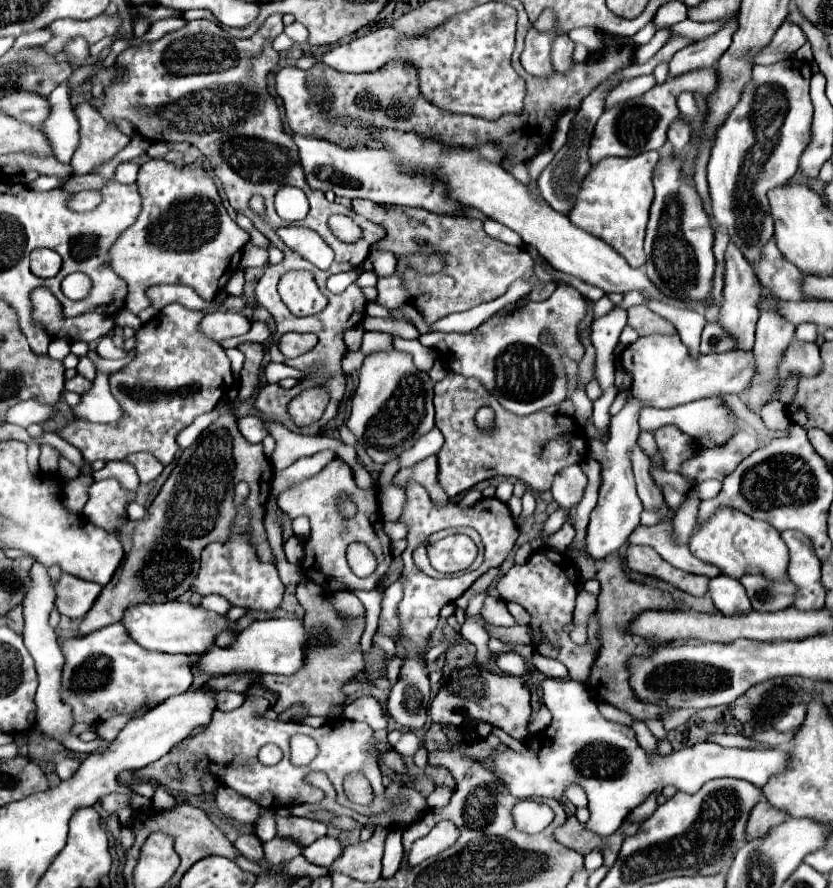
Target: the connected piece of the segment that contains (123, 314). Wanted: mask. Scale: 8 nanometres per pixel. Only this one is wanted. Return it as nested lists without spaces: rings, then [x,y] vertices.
[[[122,308],[119,311],[119,322],[115,322],[115,325],[124,325],[124,326],[136,326],[137,329],[140,329],[143,326],[143,322],[136,315],[132,314],[128,309]]]

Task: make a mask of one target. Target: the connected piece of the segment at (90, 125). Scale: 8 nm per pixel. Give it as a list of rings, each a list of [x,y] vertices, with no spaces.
[[[90,102],[78,104],[74,114],[80,122],[80,146],[71,159],[76,175],[88,174],[94,166],[112,160],[122,148],[128,146],[130,136],[122,134],[114,124],[104,120]]]

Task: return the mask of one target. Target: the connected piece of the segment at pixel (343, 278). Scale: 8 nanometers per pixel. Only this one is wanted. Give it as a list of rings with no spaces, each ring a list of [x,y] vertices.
[[[350,270],[350,272],[342,272],[342,274],[332,274],[326,282],[328,290],[332,294],[342,294],[354,280],[358,278],[358,272],[356,270]]]

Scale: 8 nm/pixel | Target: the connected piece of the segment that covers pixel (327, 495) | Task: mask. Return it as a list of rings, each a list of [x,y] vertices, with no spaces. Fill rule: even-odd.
[[[334,458],[332,462],[328,462],[316,476],[306,478],[298,484],[294,484],[290,490],[284,490],[278,496],[278,506],[282,508],[282,512],[288,518],[298,518],[298,516],[306,516],[310,520],[312,526],[312,534],[310,540],[306,542],[306,556],[304,556],[304,570],[308,578],[314,580],[314,566],[318,566],[318,570],[324,574],[328,586],[326,592],[336,592],[336,590],[374,590],[380,582],[380,578],[384,576],[384,572],[390,568],[392,562],[392,554],[390,554],[390,538],[382,532],[382,520],[380,520],[380,510],[378,510],[378,494],[376,494],[376,480],[378,480],[380,472],[372,472],[372,488],[370,490],[358,490],[354,484],[354,476],[350,466],[340,460]],[[340,492],[352,494],[354,502],[358,504],[358,514],[350,520],[342,520],[338,508],[336,508],[336,498]],[[352,542],[364,542],[372,554],[378,560],[378,570],[368,576],[368,578],[358,578],[348,562],[346,562],[346,546]],[[314,554],[314,562],[312,556]]]

